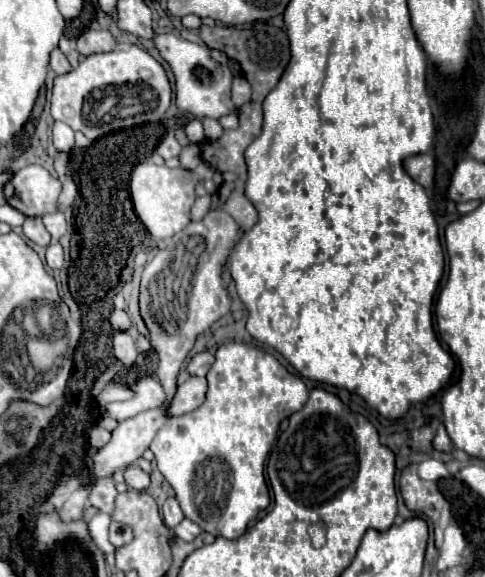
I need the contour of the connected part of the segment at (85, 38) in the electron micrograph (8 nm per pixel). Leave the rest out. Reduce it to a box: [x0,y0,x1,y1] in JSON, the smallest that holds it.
[78,30,116,56]

